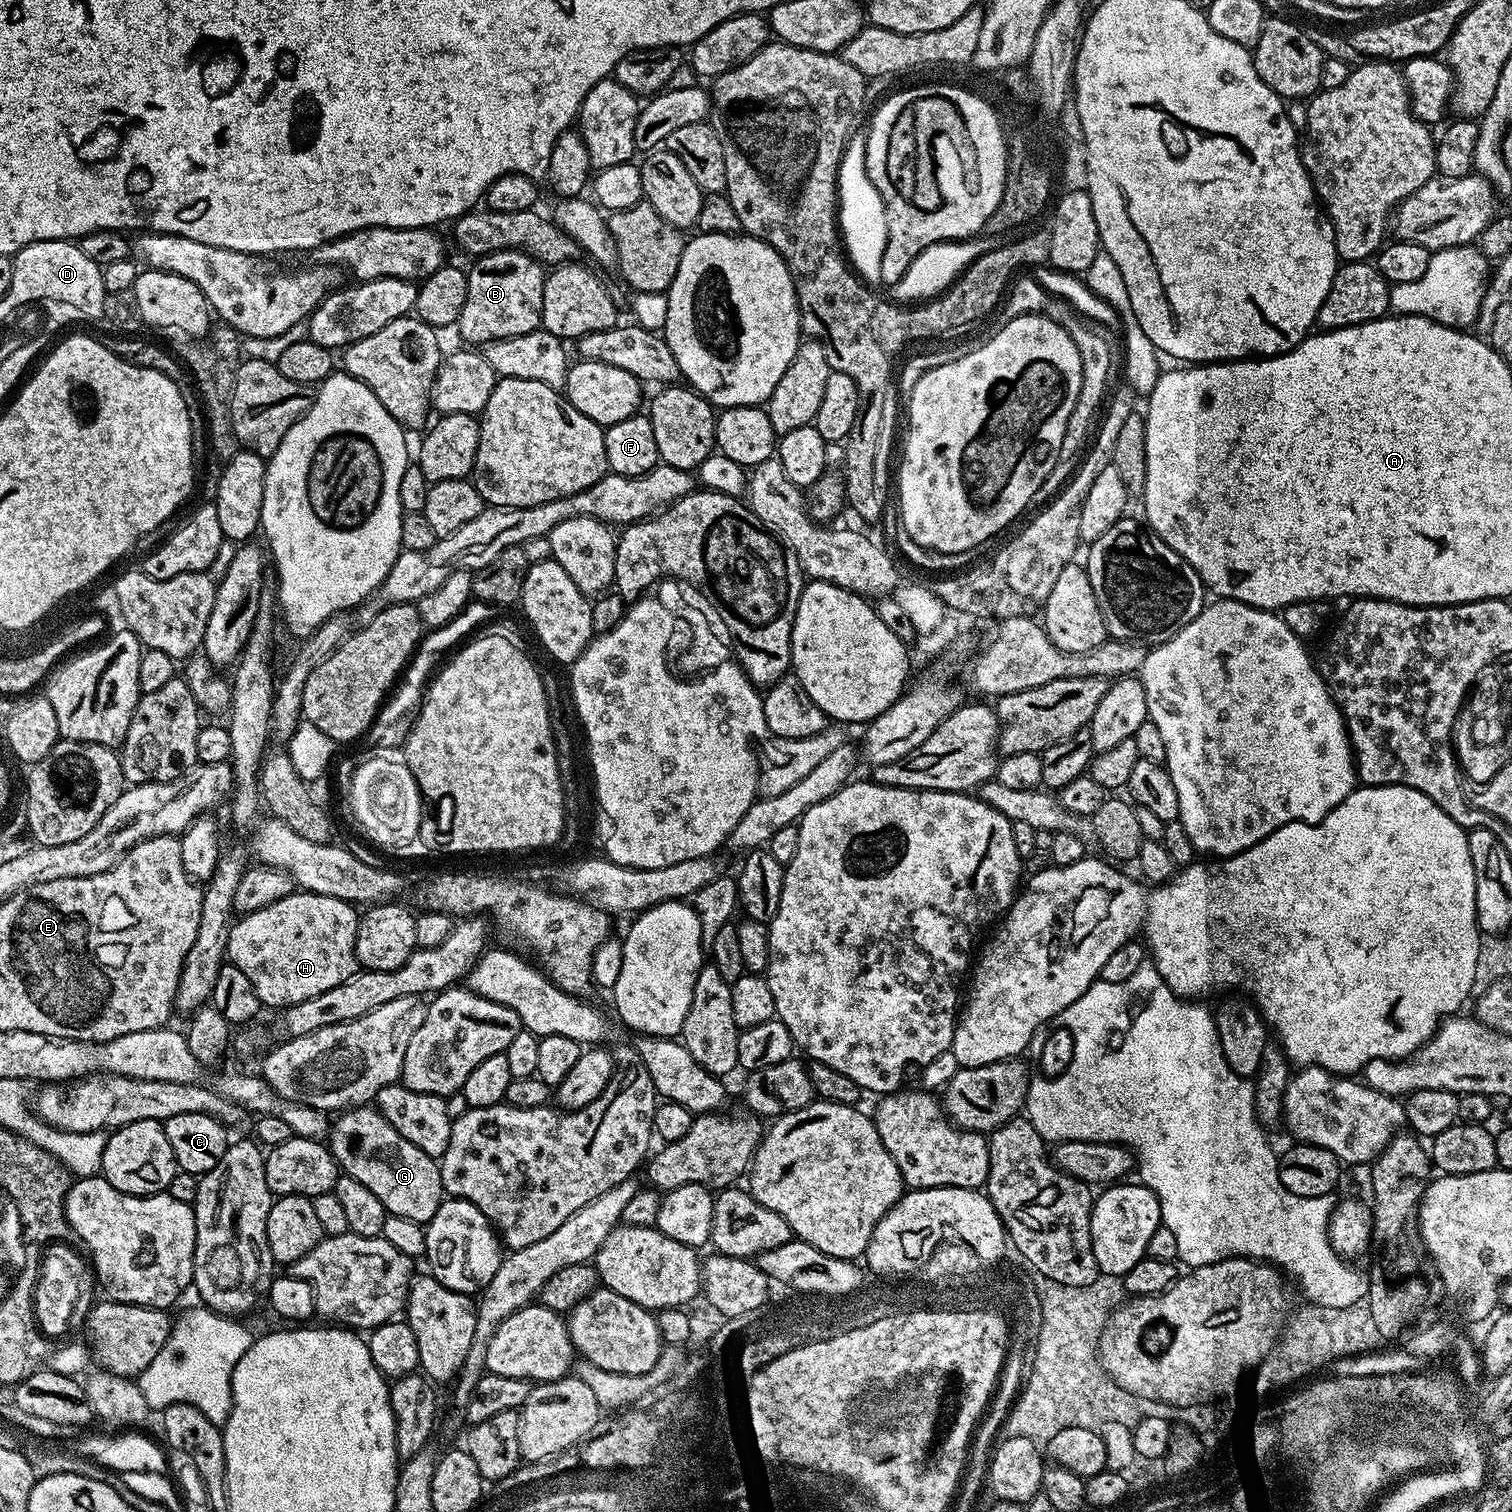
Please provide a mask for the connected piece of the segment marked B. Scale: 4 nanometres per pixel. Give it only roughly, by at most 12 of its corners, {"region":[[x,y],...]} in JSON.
{"region":[[490,252],[467,269],[465,345],[541,327],[545,265]]}

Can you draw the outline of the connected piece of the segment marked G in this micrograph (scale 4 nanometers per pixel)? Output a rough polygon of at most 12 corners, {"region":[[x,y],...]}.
{"region":[[372,1106],[326,1143],[389,1216],[423,1226],[446,1198],[437,1157]]}

